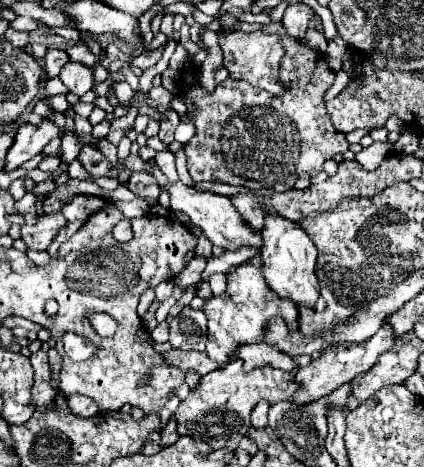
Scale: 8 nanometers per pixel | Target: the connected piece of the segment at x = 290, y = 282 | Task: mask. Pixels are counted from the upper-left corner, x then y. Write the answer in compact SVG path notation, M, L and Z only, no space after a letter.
M275 213L267 215L265 227L261 229L263 237L263 249L261 249L261 261L263 261L263 277L265 283L281 297L289 297L297 307L309 307L313 309L319 299L319 281L315 275L315 263L317 263L317 249L313 241L307 237L307 233L293 221L281 219Z

